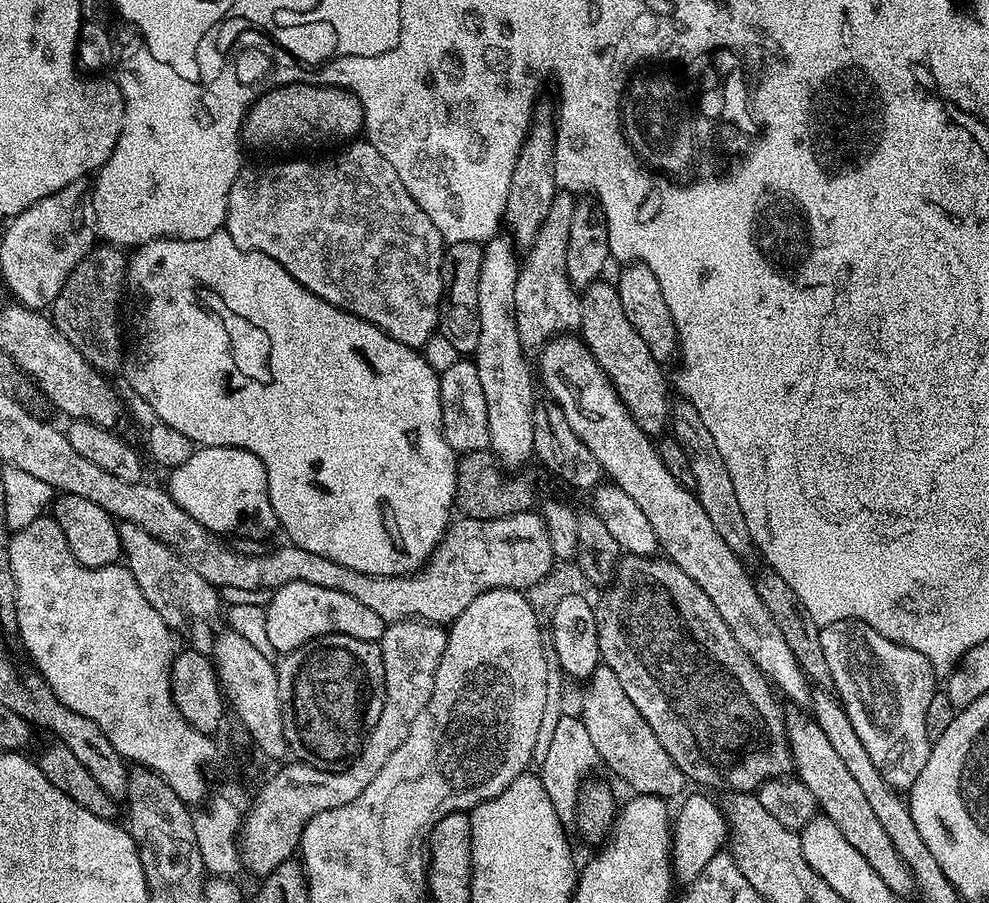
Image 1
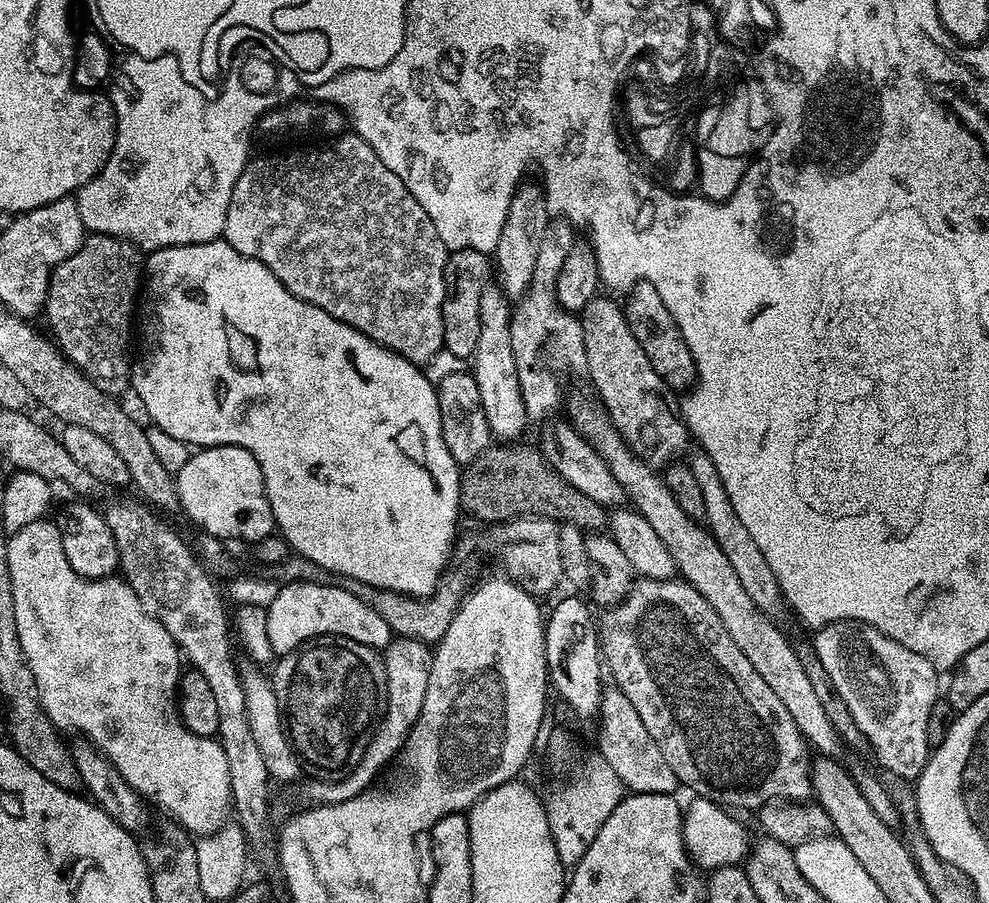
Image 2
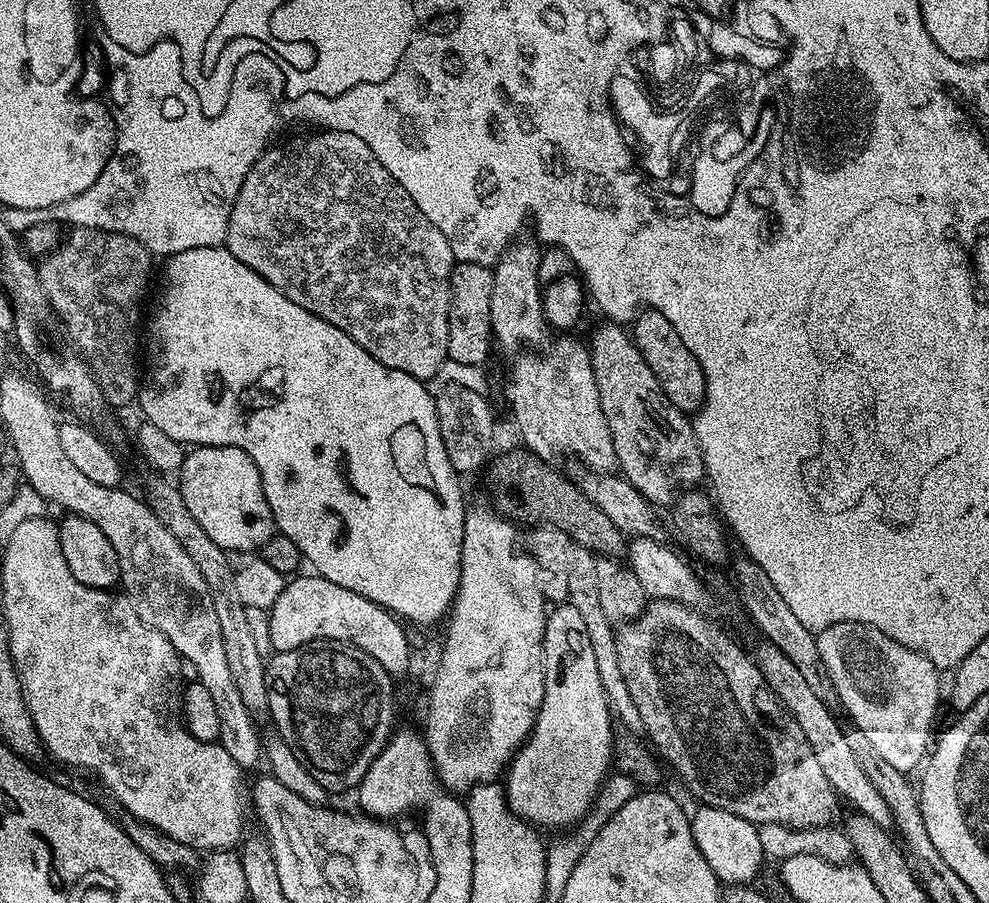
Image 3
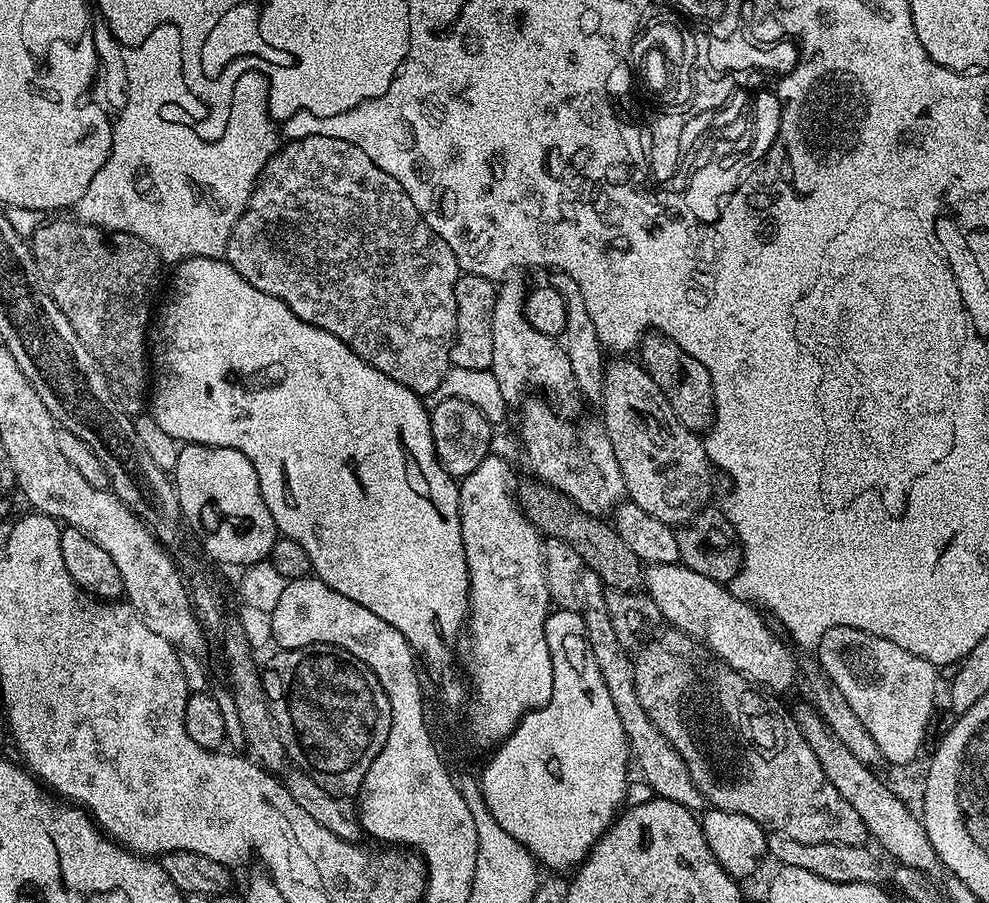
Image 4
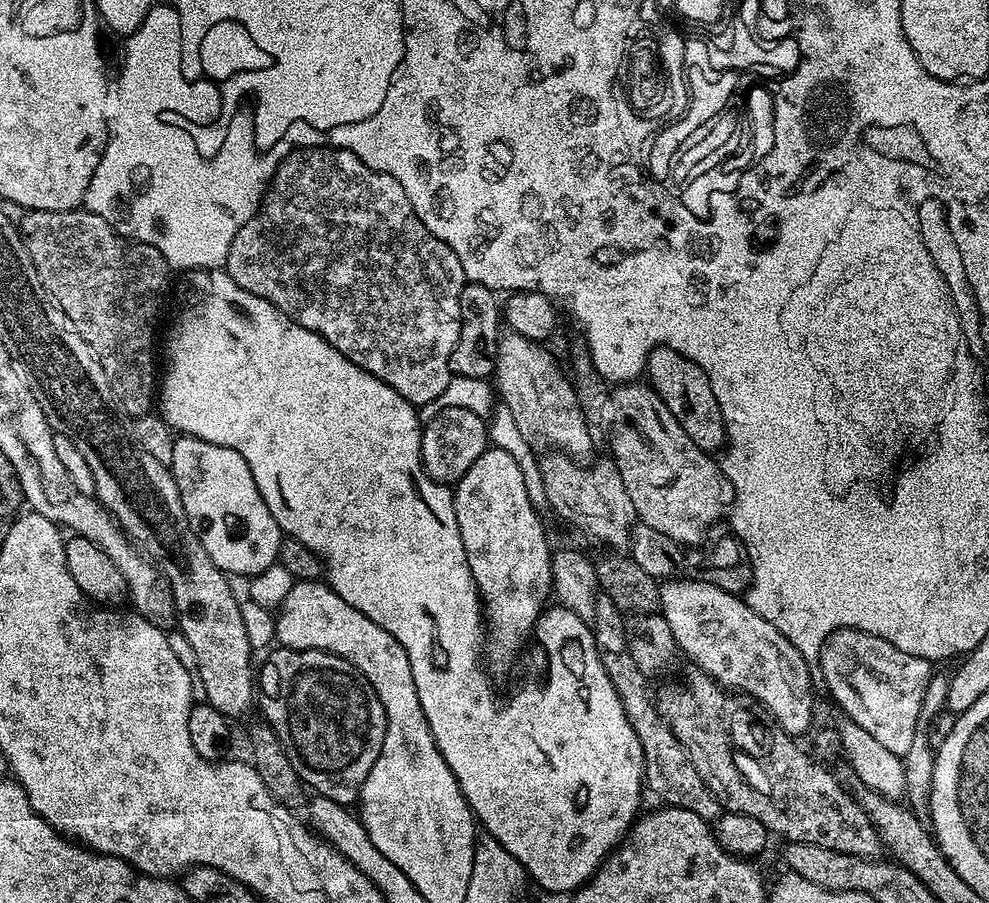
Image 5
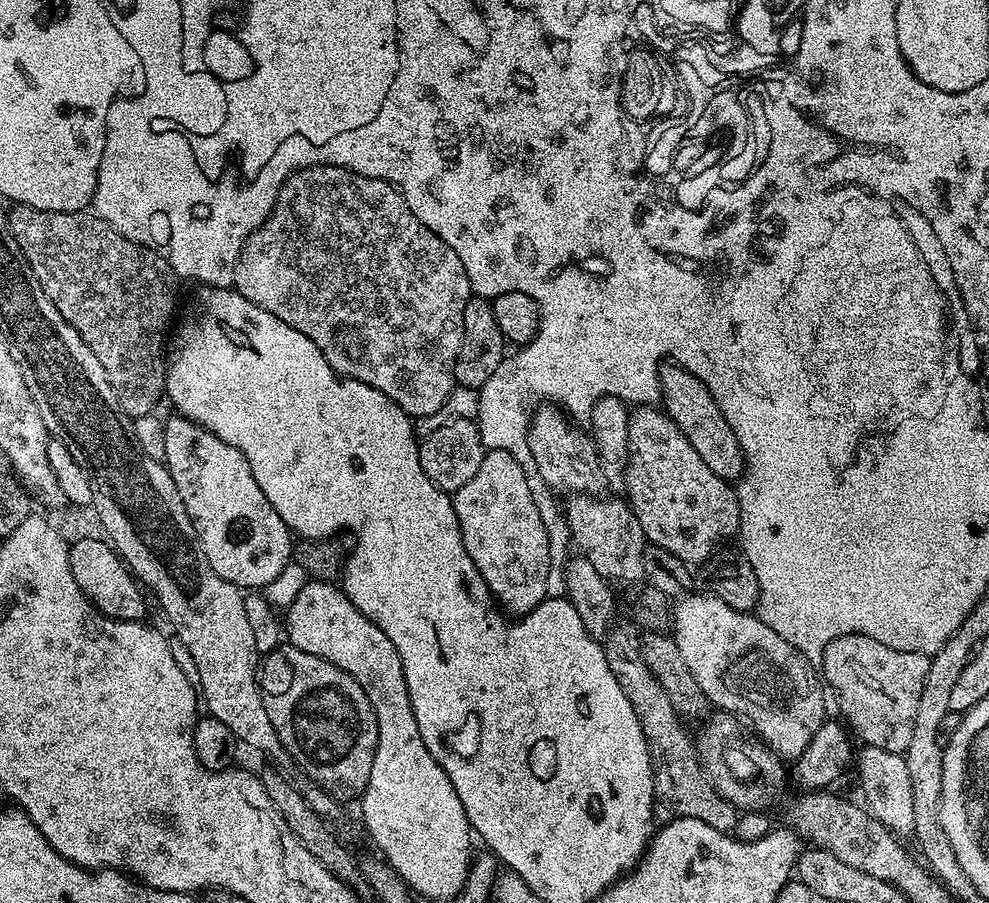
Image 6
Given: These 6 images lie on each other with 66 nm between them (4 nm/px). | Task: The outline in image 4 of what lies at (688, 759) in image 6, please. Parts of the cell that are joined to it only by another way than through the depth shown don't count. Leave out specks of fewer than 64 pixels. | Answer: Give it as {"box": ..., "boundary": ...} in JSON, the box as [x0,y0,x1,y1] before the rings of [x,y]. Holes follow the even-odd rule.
{"box":[576,568,706,810],"boundary":[[[584,568],[581,571],[576,602],[584,618],[588,646],[594,654],[596,669],[602,674],[602,682],[606,682],[606,690],[610,690],[614,710],[618,710],[618,718],[622,718],[622,730],[628,739],[635,767],[636,764],[640,767],[645,782],[656,791],[653,793],[659,799],[678,802],[693,810],[703,809],[706,801],[698,786],[694,786],[694,778],[690,778],[690,770],[686,770],[682,754],[678,754],[678,750],[674,750],[670,742],[666,742],[662,730],[658,730],[658,726],[650,722],[646,710],[642,710],[642,702],[638,702],[630,652],[622,646],[622,642],[618,642],[618,634],[614,634],[614,622],[610,622],[610,614],[606,610],[605,591],[605,584],[598,578],[598,574],[594,574],[594,570]]]}

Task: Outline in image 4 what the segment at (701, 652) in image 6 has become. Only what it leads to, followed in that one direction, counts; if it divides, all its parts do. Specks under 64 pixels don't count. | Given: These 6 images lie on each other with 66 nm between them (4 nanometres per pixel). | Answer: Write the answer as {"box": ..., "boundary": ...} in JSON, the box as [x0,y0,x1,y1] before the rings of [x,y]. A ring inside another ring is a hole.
{"box":[643,562,798,693],"boundary":[[[677,562],[648,564],[644,568],[643,587],[671,627],[679,628],[693,640],[700,641],[723,664],[742,673],[753,685],[769,693],[784,692],[798,680],[798,660],[792,657],[793,649],[768,629],[767,622],[759,616],[761,613],[749,601],[734,598],[725,585],[703,574],[694,574]]]}

